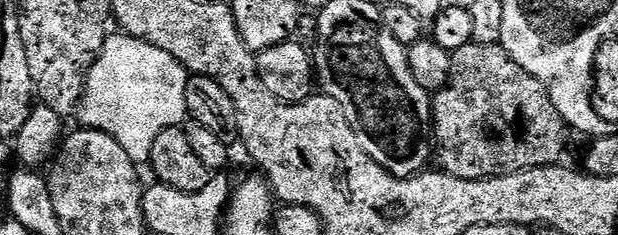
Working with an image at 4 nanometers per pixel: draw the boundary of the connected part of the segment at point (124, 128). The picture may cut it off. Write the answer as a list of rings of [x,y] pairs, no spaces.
[[[108,34],[77,108],[79,123],[115,138],[135,164],[150,164],[157,136],[188,118],[188,78],[188,68],[165,53],[165,49],[154,47],[144,39],[132,39],[130,35]]]

